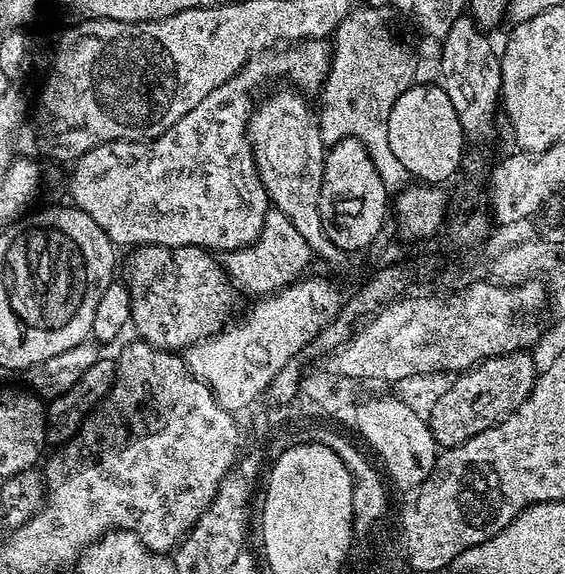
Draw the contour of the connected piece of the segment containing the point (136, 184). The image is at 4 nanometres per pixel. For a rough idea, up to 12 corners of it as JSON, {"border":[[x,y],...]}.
{"border":[[320,38],[256,54],[145,142],[73,163],[115,247],[227,252],[271,200],[247,138],[273,78],[318,92]]}

